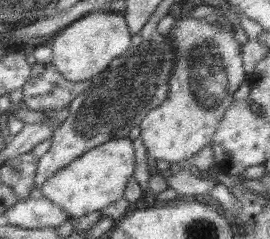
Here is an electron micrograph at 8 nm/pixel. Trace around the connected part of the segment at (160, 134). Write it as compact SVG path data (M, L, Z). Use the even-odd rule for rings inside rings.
M181 17L171 28L169 39L175 45L175 55L177 55L173 72L169 76L169 94L157 108L146 113L138 124L143 145L151 160L155 160L164 167L172 163L184 165L193 154L197 154L205 146L211 146L213 135L224 112L234 101L235 92L248 78L242 62L242 46L235 40L233 32L222 28L219 21L209 24L202 19Z

